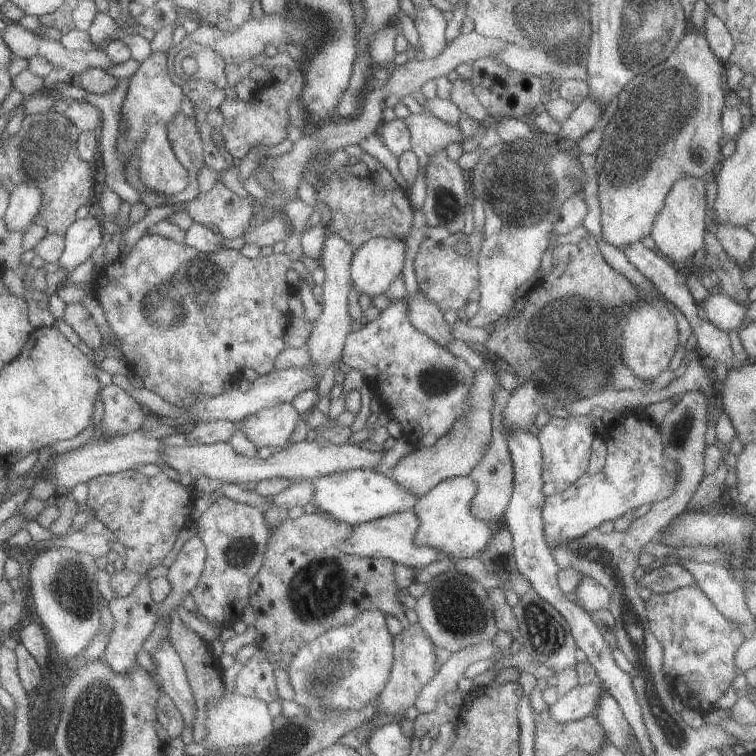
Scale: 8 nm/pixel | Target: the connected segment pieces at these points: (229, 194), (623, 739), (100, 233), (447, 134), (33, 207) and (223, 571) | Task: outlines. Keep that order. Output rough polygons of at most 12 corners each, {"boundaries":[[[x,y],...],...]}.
{"boundaries":[[[220,181],[178,212],[214,225],[224,238],[244,236],[255,215],[253,195]],[[606,690],[593,715],[606,741],[626,754],[635,734]],[[78,219],[66,234],[68,274],[104,245],[104,224]],[[432,113],[407,119],[424,171],[435,153],[463,142],[458,125]],[[30,182],[11,194],[5,219],[26,231],[43,209],[43,192]],[[221,498],[195,523],[207,544],[192,596],[232,628],[273,535],[264,510]]]}

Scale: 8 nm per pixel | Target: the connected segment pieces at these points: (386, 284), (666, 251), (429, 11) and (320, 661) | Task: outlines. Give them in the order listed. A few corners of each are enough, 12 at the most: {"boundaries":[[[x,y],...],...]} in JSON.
{"boundaries":[[[373,238],[357,250],[353,286],[385,294],[402,276],[406,240]],[[707,178],[678,179],[649,234],[680,266],[705,246]],[[416,7],[426,57],[449,48],[449,21],[440,8]],[[368,609],[288,664],[317,721],[364,710],[389,685],[395,636]]]}

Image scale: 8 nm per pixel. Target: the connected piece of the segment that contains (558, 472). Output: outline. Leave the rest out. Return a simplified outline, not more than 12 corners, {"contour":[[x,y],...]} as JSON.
{"contour":[[590,415],[540,430],[545,497],[585,474],[597,432]]}

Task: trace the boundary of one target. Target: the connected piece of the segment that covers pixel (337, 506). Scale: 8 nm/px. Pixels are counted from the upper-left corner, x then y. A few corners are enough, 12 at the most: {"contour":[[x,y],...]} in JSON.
{"contour":[[376,469],[315,480],[312,504],[352,526],[420,497]]}

